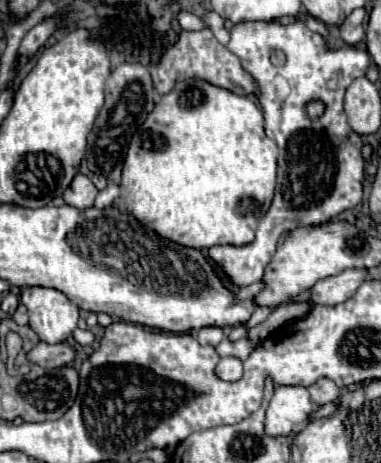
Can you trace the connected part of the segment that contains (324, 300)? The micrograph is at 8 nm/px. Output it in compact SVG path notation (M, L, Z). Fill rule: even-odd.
M343 270L337 276L323 278L311 288L311 302L323 306L335 306L351 298L359 284L365 280L365 270Z

